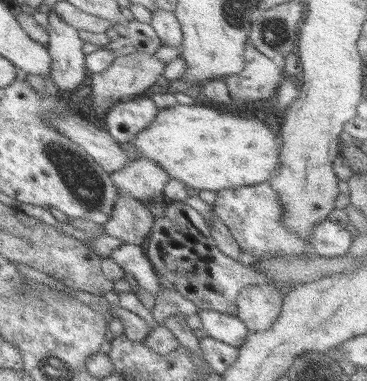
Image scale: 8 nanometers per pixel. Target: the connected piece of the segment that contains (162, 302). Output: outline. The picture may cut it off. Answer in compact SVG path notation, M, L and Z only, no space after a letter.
M161 287L159 293L154 297L155 304L151 310L154 326L163 326L166 317L176 314L185 316L196 315L199 309L187 299L184 299L178 292Z

